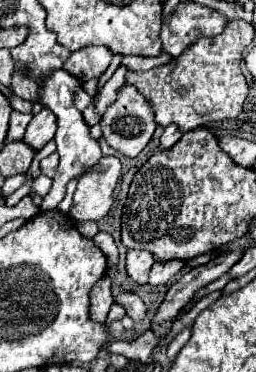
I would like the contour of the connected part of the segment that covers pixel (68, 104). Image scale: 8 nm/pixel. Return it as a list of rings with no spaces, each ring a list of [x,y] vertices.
[[[58,69],[54,71],[52,77],[48,77],[46,81],[42,81],[42,89],[40,89],[40,103],[46,105],[48,109],[54,111],[56,119],[58,119],[58,131],[56,131],[56,145],[58,145],[58,155],[60,155],[60,165],[58,165],[58,173],[54,177],[52,183],[52,191],[44,197],[40,211],[52,211],[56,209],[56,205],[62,201],[64,197],[64,187],[70,179],[80,177],[86,169],[90,169],[90,165],[94,165],[98,161],[98,157],[102,155],[100,145],[96,139],[90,137],[90,127],[86,125],[82,113],[74,107],[74,93],[84,85],[84,81],[80,77],[72,77],[68,71]]]

